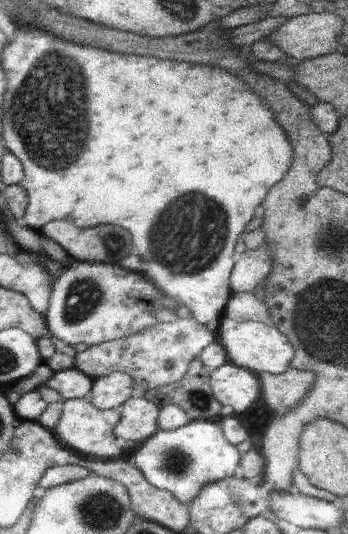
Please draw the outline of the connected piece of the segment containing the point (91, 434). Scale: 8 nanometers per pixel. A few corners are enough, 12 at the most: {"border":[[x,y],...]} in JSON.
{"border":[[68,399],[55,428],[62,447],[112,460],[124,444],[114,434],[117,409]]}

